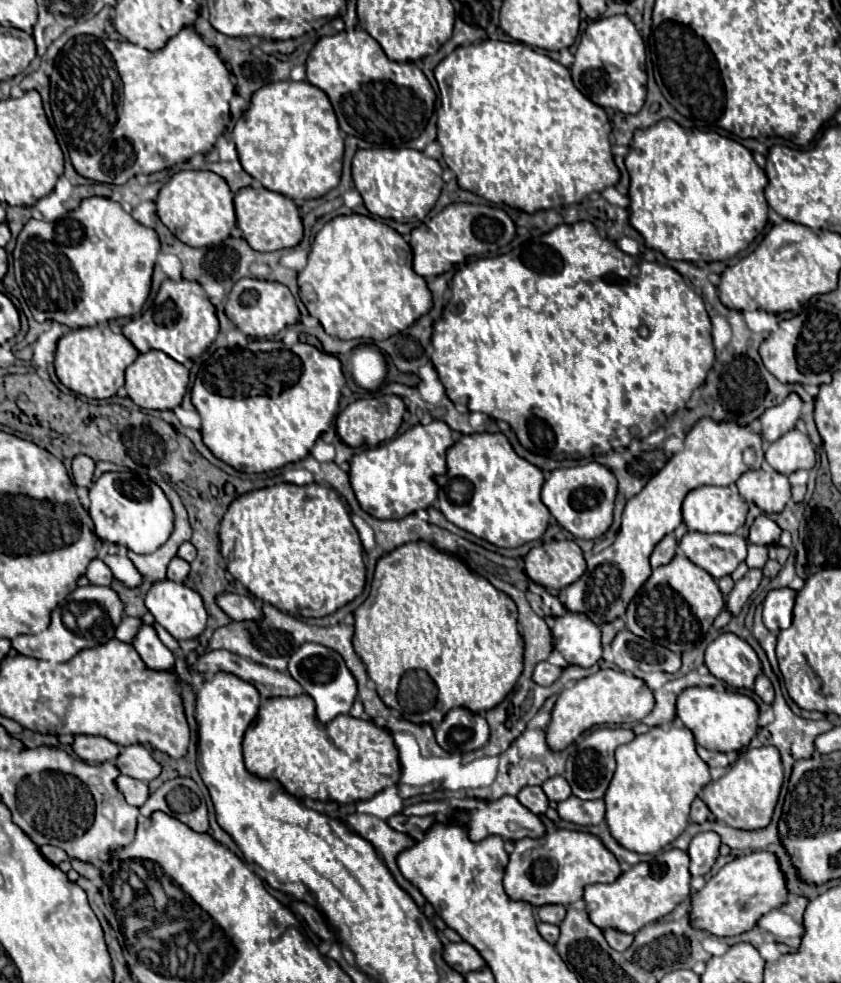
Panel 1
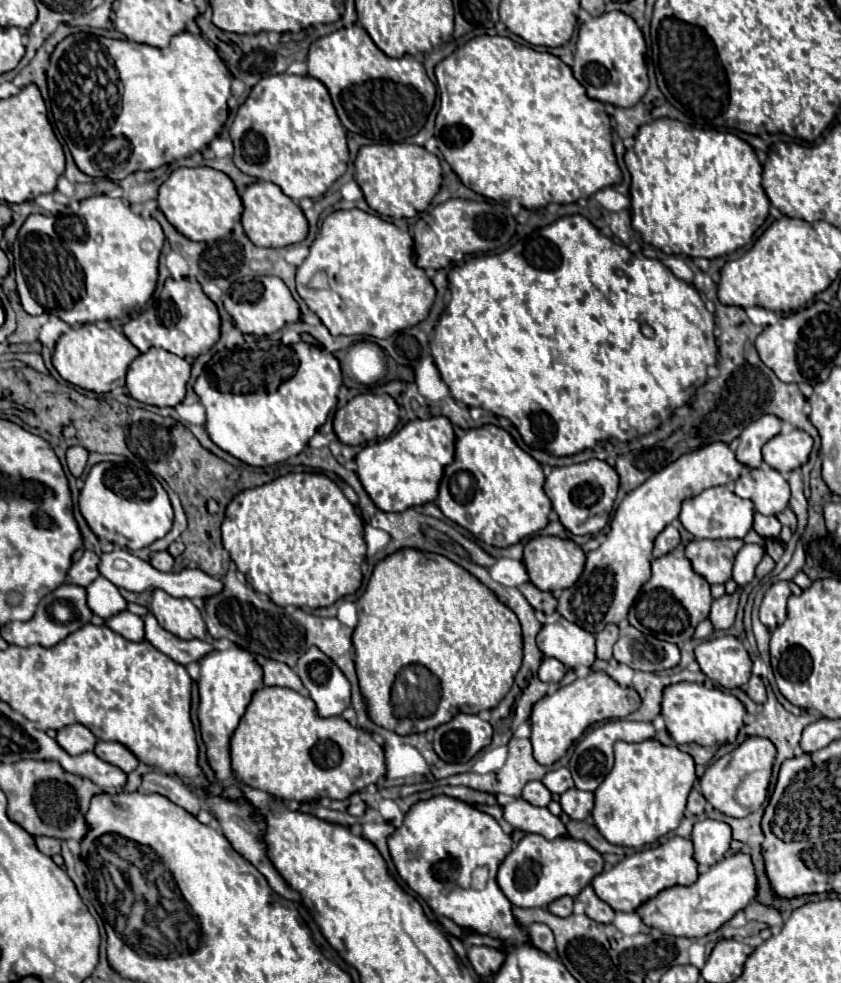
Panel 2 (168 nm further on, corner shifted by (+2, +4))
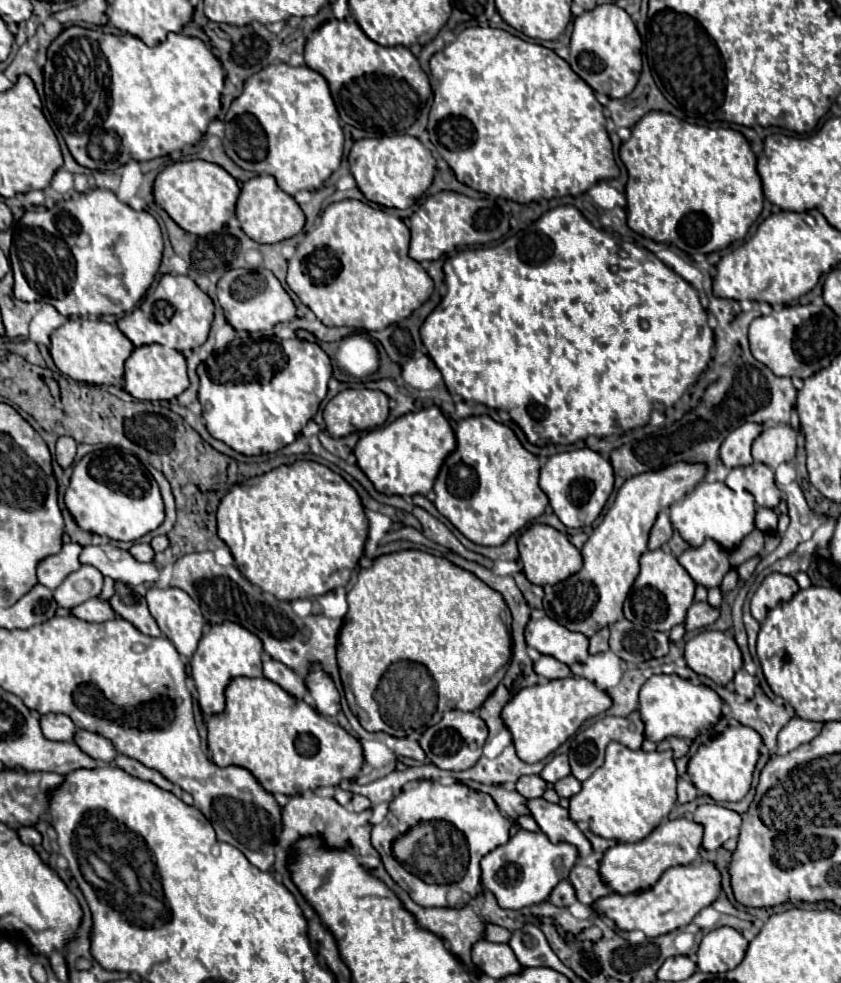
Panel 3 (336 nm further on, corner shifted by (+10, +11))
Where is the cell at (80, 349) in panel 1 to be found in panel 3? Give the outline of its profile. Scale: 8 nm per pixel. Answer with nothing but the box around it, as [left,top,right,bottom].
[50,320,134,386]

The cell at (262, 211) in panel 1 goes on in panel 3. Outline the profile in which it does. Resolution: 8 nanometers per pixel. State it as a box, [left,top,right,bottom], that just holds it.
[236,174,304,244]

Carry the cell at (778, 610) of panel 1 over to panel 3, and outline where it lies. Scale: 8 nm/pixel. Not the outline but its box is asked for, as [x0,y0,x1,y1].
[750,572,800,622]

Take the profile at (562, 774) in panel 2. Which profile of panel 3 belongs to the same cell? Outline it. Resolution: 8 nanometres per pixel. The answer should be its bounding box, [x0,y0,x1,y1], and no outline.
[540,754,570,784]

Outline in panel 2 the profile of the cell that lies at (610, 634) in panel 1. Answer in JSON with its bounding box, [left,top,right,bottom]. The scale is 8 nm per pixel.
[596,625,618,659]

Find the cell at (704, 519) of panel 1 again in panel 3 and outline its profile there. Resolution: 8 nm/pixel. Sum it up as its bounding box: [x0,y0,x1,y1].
[670,482,754,548]

